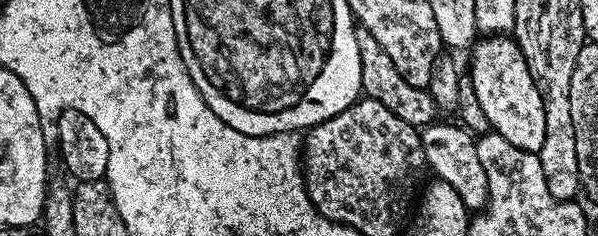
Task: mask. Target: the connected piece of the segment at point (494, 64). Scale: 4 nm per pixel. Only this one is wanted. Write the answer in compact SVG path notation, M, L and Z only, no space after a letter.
M487 34L482 39L469 52L469 75L481 109L484 110L493 131L501 134L505 142L513 142L513 146L526 152L539 153L541 142L545 142L545 106L533 82L533 74L529 74L527 59L510 35Z

